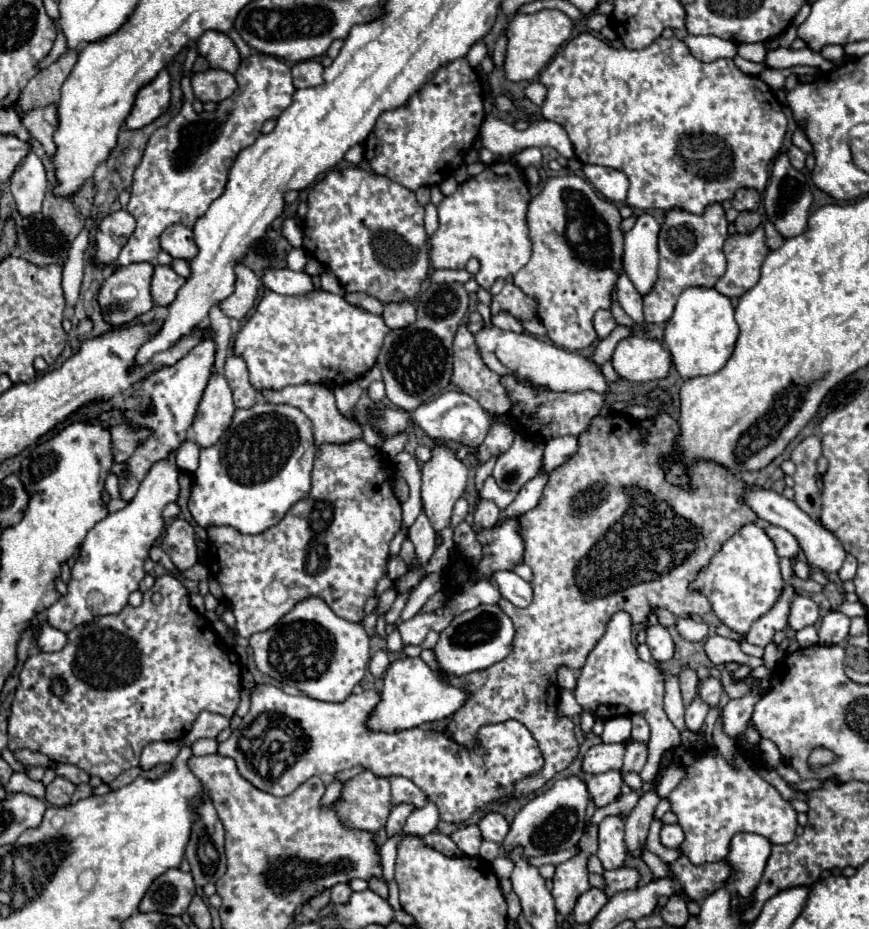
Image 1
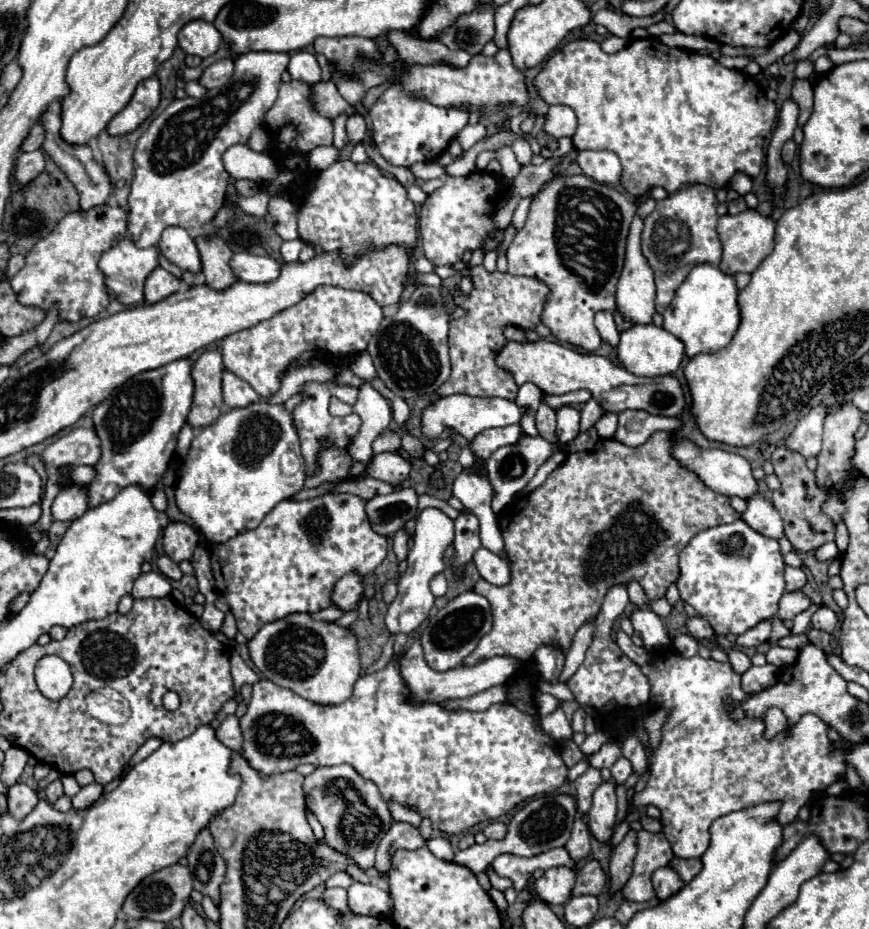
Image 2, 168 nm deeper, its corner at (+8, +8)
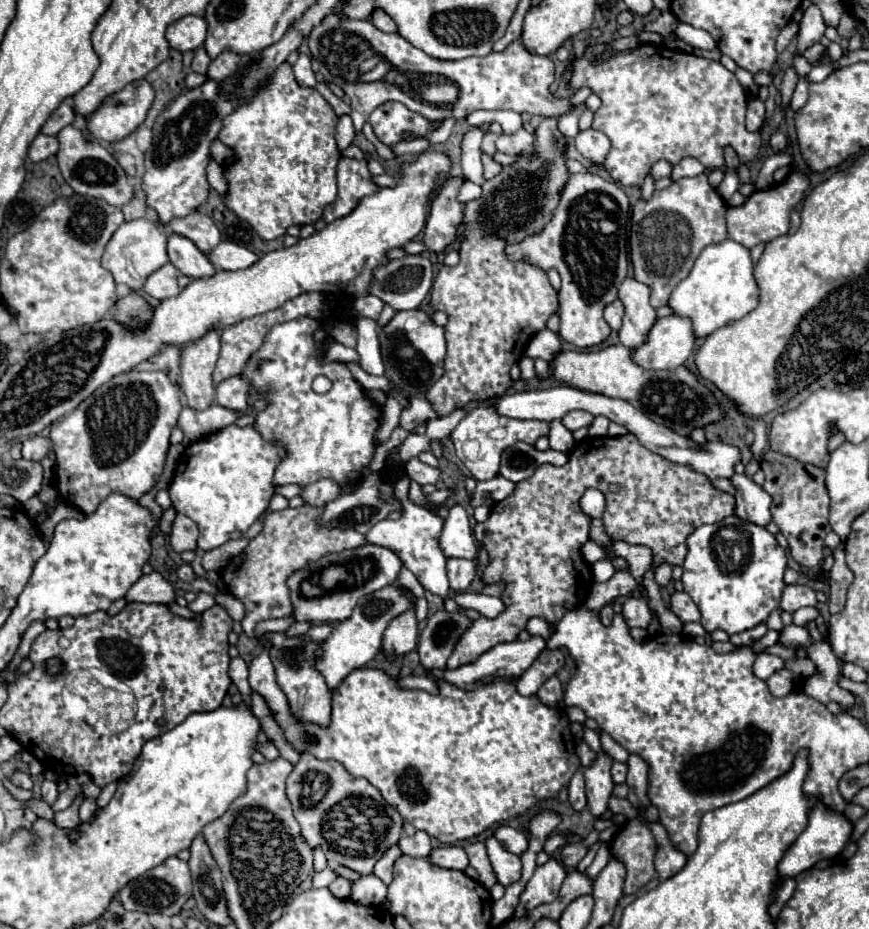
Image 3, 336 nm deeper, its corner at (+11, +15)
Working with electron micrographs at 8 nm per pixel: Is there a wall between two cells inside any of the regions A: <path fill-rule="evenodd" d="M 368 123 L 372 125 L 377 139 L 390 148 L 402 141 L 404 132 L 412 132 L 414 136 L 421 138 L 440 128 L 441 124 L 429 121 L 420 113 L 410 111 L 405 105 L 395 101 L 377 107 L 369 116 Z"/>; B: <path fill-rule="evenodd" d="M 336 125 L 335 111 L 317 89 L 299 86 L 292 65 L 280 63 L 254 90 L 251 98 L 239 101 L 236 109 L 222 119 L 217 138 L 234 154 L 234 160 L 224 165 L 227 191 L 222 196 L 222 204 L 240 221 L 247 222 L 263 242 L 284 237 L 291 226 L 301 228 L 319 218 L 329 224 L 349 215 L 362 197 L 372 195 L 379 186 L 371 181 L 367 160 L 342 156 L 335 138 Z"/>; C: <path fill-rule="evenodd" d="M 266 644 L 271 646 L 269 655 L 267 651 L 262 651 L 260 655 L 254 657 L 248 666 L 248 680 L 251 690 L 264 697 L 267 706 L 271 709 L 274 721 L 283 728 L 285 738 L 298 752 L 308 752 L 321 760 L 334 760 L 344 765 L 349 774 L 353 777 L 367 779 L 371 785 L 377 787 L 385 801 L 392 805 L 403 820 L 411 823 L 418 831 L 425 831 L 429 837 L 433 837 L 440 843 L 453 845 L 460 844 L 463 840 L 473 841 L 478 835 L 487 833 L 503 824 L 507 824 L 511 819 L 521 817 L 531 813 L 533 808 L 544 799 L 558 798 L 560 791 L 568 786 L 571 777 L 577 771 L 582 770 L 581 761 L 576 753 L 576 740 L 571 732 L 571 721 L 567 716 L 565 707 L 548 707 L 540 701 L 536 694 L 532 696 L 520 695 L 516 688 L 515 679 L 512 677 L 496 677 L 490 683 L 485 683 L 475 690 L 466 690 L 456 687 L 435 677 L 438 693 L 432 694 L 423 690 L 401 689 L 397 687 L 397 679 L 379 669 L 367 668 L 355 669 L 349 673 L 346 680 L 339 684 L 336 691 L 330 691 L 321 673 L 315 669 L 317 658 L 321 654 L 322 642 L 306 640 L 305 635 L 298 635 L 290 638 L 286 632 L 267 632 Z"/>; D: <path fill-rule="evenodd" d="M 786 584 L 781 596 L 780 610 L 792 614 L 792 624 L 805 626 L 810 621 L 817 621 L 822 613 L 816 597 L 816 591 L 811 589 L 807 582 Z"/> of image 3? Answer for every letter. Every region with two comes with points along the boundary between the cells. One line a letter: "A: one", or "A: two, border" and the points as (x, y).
A: one
B: two, border (341, 155), (335, 170), (336, 196), (324, 208), (322, 217)
C: two, border (269, 655), (276, 682), (286, 696), (290, 712), (300, 722), (327, 725), (333, 692)
D: two, border (818, 606), (801, 606), (791, 613)

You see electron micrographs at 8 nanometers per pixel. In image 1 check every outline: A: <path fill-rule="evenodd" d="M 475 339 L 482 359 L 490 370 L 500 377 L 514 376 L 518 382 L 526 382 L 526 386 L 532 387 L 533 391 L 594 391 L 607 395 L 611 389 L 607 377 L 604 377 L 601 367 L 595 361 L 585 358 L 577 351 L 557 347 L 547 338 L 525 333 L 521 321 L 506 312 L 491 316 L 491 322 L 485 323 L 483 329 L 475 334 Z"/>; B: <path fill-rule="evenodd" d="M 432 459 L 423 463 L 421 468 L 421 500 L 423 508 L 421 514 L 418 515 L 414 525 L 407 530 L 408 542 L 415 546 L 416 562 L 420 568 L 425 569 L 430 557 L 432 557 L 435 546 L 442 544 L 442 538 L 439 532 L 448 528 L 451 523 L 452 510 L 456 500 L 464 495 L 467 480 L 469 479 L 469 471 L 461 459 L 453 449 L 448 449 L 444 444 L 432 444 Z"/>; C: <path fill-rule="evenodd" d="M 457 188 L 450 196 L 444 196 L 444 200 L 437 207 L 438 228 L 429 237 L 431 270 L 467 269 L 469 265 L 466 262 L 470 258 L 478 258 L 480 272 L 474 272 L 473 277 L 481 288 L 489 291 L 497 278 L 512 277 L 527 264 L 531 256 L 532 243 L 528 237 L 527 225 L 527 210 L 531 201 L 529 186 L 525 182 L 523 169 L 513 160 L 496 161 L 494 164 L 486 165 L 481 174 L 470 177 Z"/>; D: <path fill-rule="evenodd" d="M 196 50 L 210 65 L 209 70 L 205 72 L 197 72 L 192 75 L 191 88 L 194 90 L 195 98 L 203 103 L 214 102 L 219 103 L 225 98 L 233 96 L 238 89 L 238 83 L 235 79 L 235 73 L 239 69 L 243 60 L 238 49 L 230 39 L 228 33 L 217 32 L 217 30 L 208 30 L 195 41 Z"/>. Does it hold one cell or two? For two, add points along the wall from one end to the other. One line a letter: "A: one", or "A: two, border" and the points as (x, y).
A: two, border (490, 322), (497, 327), (517, 333), (524, 333)
B: two, border (423, 506), (429, 524), (434, 531), (435, 545)
C: one
D: two, border (210, 67), (225, 69), (234, 74)

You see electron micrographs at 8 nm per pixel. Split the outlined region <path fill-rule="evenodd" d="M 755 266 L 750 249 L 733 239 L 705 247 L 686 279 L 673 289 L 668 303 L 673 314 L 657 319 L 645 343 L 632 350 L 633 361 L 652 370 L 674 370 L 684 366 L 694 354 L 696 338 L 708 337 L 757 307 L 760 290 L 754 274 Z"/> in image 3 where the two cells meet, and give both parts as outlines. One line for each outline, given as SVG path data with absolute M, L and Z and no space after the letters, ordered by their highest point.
M728 238L717 244L709 245L698 255L686 279L683 279L673 289L668 306L673 309L674 315L690 318L696 338L706 338L717 329L731 323L731 321L737 321L737 319L745 317L747 313L757 307L760 290L754 274L755 266L750 249L747 249L741 243L737 243L737 241L733 241L733 239Z
M671 314L657 319L645 343L632 350L632 359L644 369L674 370L694 354L695 340L690 318Z

